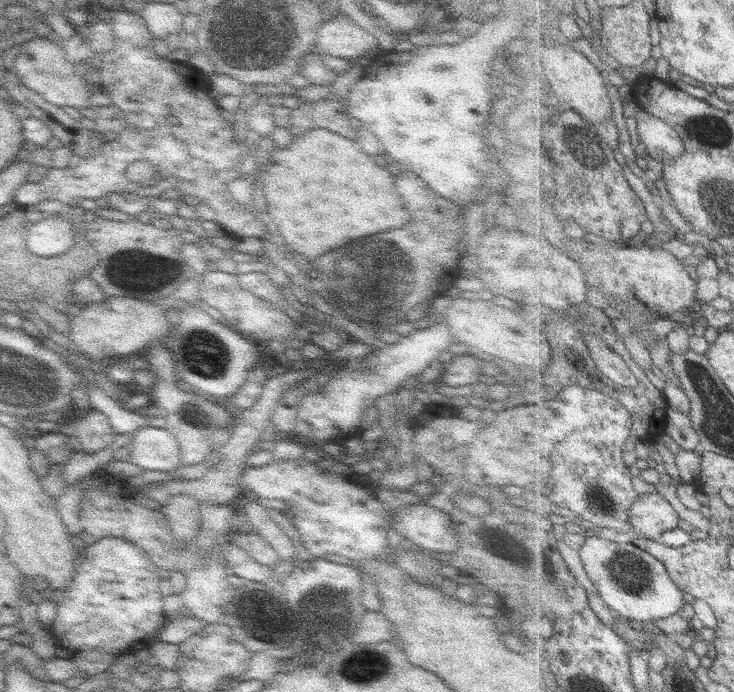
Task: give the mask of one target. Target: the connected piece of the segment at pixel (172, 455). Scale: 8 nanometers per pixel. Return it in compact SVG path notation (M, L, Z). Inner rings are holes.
M147 423L142 429L135 432L134 438L123 450L128 450L130 454L128 462L137 464L146 472L151 470L171 472L176 468L180 468L182 460L180 445L176 437L166 428L152 428Z

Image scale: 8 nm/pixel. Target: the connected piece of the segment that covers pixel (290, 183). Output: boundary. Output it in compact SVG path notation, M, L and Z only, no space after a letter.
M314 128L302 136L292 138L290 146L271 153L266 168L264 194L268 212L280 228L282 239L289 250L308 261L316 260L330 250L348 244L350 240L402 228L410 220L410 214L400 194L396 192L394 176L386 168L378 166L372 156L362 152L355 140L330 132L328 128Z

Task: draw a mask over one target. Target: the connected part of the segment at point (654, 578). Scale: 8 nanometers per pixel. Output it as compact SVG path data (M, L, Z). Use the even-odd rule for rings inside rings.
M588 536L579 554L605 604L622 618L658 622L679 615L686 606L683 588L671 577L667 565L636 543L616 543L601 536Z

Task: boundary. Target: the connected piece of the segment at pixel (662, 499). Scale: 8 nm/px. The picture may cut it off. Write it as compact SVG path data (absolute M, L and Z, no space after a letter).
M663 490L640 495L631 512L633 531L642 537L658 539L666 530L678 528L682 518L668 498Z

